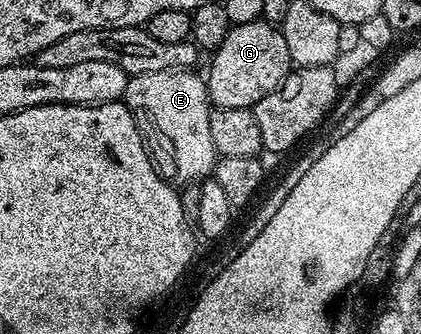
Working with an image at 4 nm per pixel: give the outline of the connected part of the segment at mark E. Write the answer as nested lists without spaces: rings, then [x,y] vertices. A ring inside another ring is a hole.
[[[181,69],[130,76],[123,98],[131,110],[143,109],[167,139],[175,157],[177,175],[183,183],[197,183],[208,178],[217,162],[209,130],[213,107],[208,97],[206,80],[200,76],[198,78],[195,73]]]

